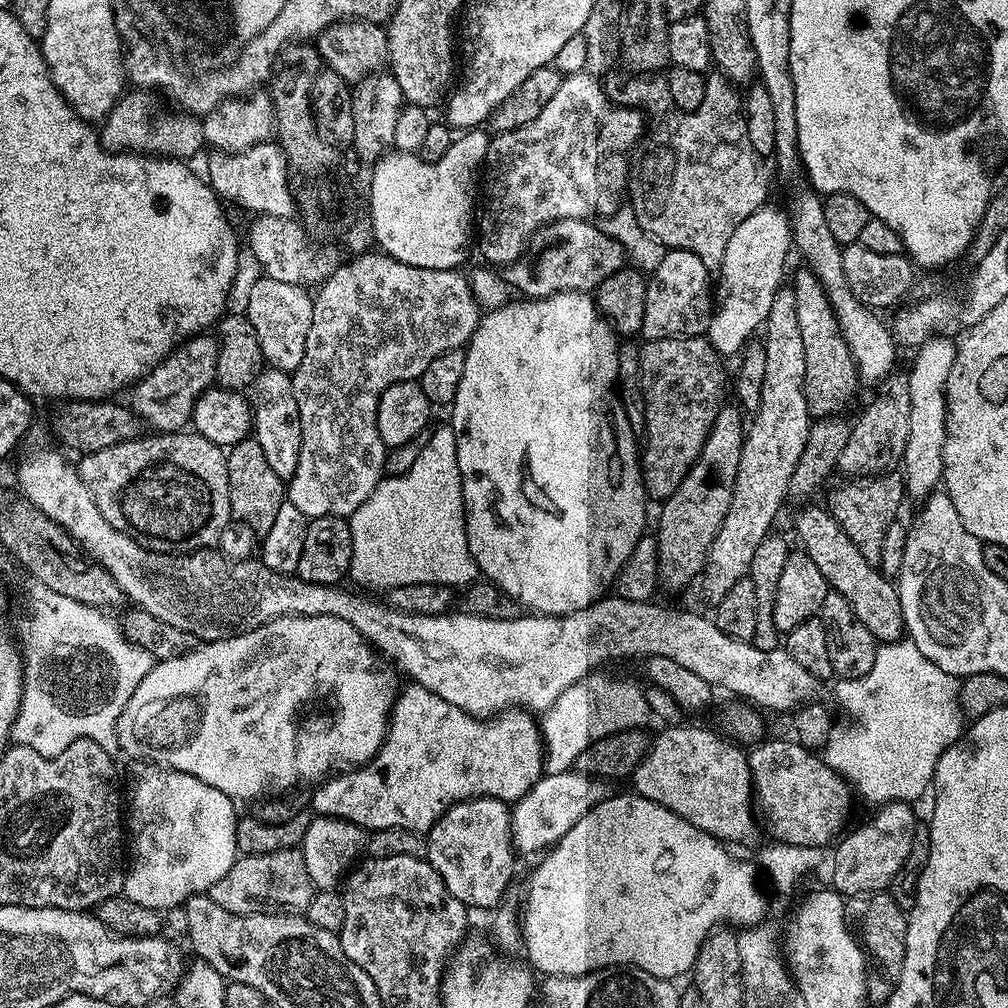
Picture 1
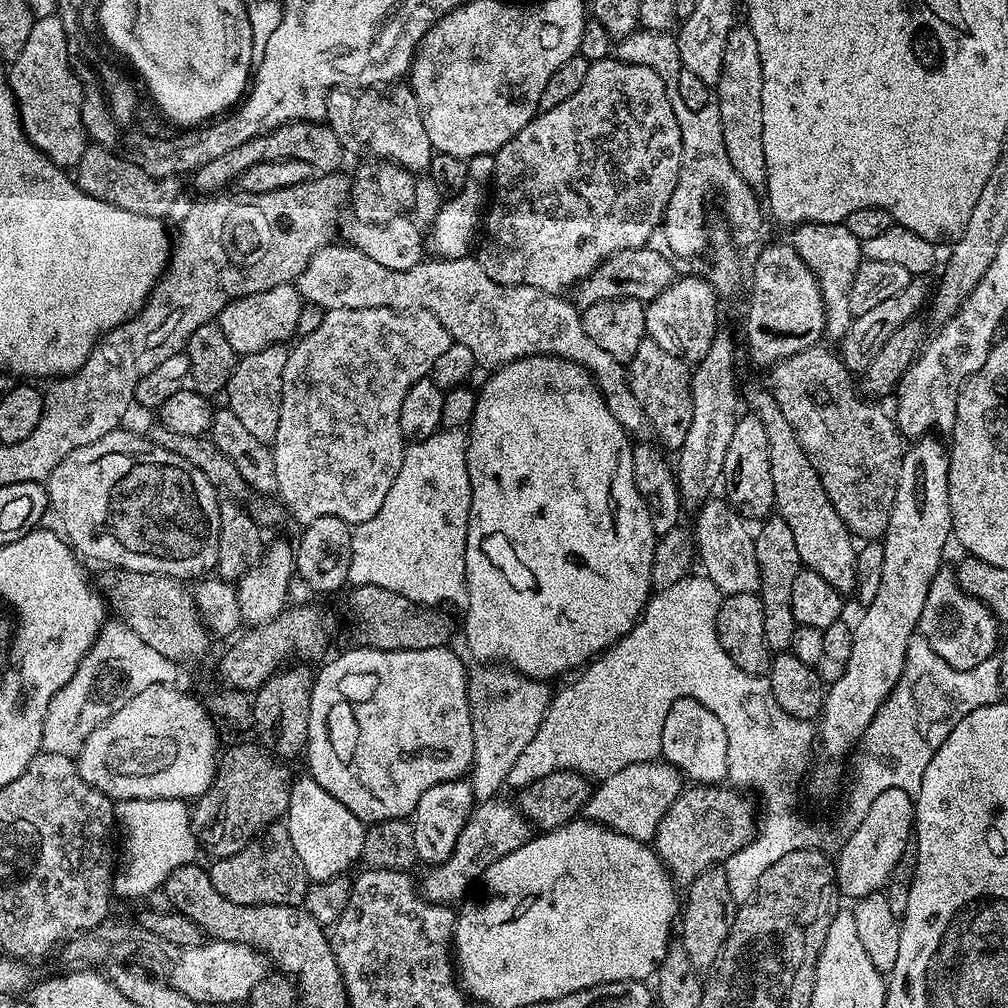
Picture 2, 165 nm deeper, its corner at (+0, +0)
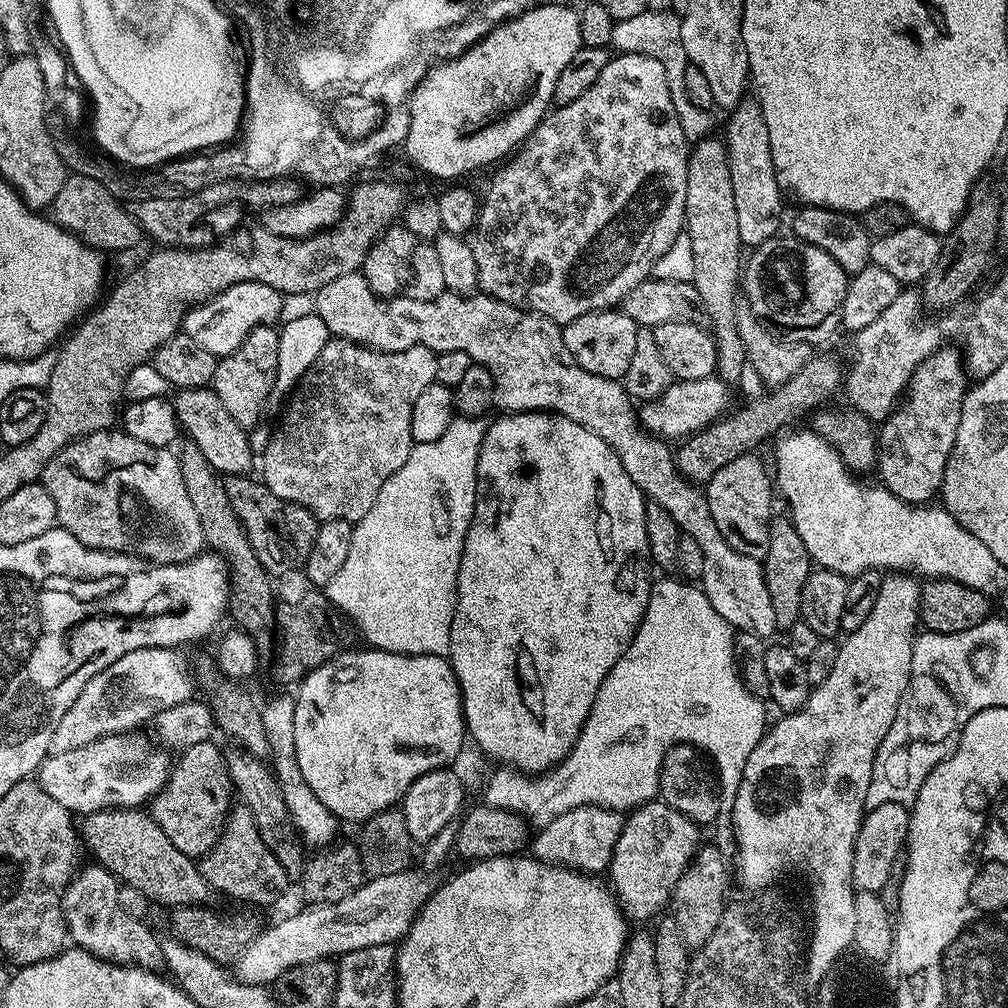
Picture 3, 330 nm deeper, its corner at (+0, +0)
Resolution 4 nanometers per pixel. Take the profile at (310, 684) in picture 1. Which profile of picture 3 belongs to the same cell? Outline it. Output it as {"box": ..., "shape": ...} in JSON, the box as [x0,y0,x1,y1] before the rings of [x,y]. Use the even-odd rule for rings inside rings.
{"box":[38,730,169,814],"shape":[[[132,730],[123,734],[109,734],[100,740],[92,740],[86,746],[68,748],[64,752],[55,753],[55,755],[49,754],[38,769],[40,789],[46,794],[50,794],[50,798],[54,798],[56,802],[62,802],[62,806],[66,806],[68,811],[73,814],[85,811],[84,792],[97,796],[100,799],[99,803],[104,806],[135,808],[143,805],[143,800],[144,803],[151,801],[152,797],[163,788],[164,783],[168,780],[169,753],[159,747],[156,747],[157,749],[151,748],[146,737],[135,736],[135,734],[136,732]]]}

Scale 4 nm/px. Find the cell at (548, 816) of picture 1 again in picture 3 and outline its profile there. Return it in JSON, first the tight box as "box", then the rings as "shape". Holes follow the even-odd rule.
{"box":[234,870,434,985],"shape":[[[405,870],[398,874],[386,874],[385,876],[373,876],[365,879],[363,886],[354,890],[354,894],[346,894],[342,902],[333,904],[308,904],[301,912],[280,920],[263,929],[259,936],[255,936],[246,946],[246,950],[234,962],[235,979],[244,981],[245,984],[275,985],[280,975],[285,974],[294,966],[315,960],[339,958],[346,952],[354,950],[366,950],[370,946],[382,946],[383,944],[395,945],[404,939],[404,935],[410,930],[410,926],[416,920],[421,908],[427,903],[434,891],[431,875],[423,871],[412,872]]]}

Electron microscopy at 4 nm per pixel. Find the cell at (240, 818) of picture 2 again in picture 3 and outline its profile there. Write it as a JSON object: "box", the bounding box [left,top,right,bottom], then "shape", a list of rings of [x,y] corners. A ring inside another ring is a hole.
{"box":[150,739,234,858],"shape":[[[207,739],[183,749],[179,753],[180,761],[171,765],[167,782],[150,801],[152,821],[182,854],[193,858],[203,858],[216,845],[234,804],[234,789],[224,764],[224,752],[212,743]]]}

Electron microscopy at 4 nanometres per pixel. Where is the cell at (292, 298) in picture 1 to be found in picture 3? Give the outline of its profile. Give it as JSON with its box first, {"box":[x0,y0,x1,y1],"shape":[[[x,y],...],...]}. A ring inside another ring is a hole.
{"box":[182,282,285,358],"shape":[[[238,282],[217,296],[208,297],[204,303],[189,307],[184,313],[182,332],[217,358],[228,356],[238,350],[250,330],[263,324],[275,325],[284,308],[284,300],[285,297],[278,290],[262,282]]]}

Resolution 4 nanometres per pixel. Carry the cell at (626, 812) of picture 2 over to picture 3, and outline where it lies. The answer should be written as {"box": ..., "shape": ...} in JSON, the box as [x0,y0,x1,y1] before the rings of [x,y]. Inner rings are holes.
{"box":[530,804,625,874],"shape":[[[597,804],[578,806],[555,816],[535,833],[530,852],[545,864],[575,868],[585,874],[600,874],[612,861],[612,851],[624,829],[625,817],[615,808],[600,808]],[[536,840],[536,841],[535,841]],[[532,848],[532,849],[531,849]]]}

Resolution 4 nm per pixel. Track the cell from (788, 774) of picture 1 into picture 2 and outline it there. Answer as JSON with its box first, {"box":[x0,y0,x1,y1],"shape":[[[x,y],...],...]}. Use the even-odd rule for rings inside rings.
{"box":[654,786,758,886],"shape":[[[688,786],[656,827],[654,847],[673,881],[687,886],[706,869],[723,865],[736,851],[751,843],[757,832],[758,816],[752,813],[751,802],[735,787]]]}

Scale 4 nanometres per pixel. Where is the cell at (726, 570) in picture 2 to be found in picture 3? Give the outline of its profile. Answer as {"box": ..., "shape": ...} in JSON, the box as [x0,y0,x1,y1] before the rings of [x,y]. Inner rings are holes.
{"box":[314,272,777,638],"shape":[[[360,272],[342,274],[342,278],[326,282],[326,286],[316,291],[314,300],[315,315],[326,322],[333,337],[352,340],[356,344],[367,344],[380,352],[401,352],[415,344],[424,344],[437,354],[446,350],[462,350],[470,354],[472,363],[490,370],[496,383],[497,409],[504,412],[554,411],[598,434],[598,438],[602,438],[616,451],[626,474],[634,478],[645,497],[658,502],[666,510],[666,514],[674,518],[681,533],[698,542],[702,550],[702,574],[698,577],[698,584],[703,588],[706,598],[710,598],[710,606],[714,606],[714,610],[718,610],[718,614],[722,614],[722,618],[736,632],[749,632],[761,638],[777,635],[774,605],[770,603],[770,590],[766,590],[763,563],[746,554],[738,554],[738,550],[734,550],[734,546],[730,546],[730,542],[722,538],[722,530],[718,530],[718,526],[714,524],[714,514],[710,514],[707,495],[695,483],[681,475],[673,449],[663,439],[653,436],[642,427],[634,402],[620,380],[590,374],[574,362],[573,356],[566,350],[561,325],[554,323],[548,316],[522,311],[521,308],[483,294],[472,294],[465,298],[445,290],[437,300],[419,300],[407,294],[387,300],[376,295],[376,291],[368,284],[368,279]]]}

